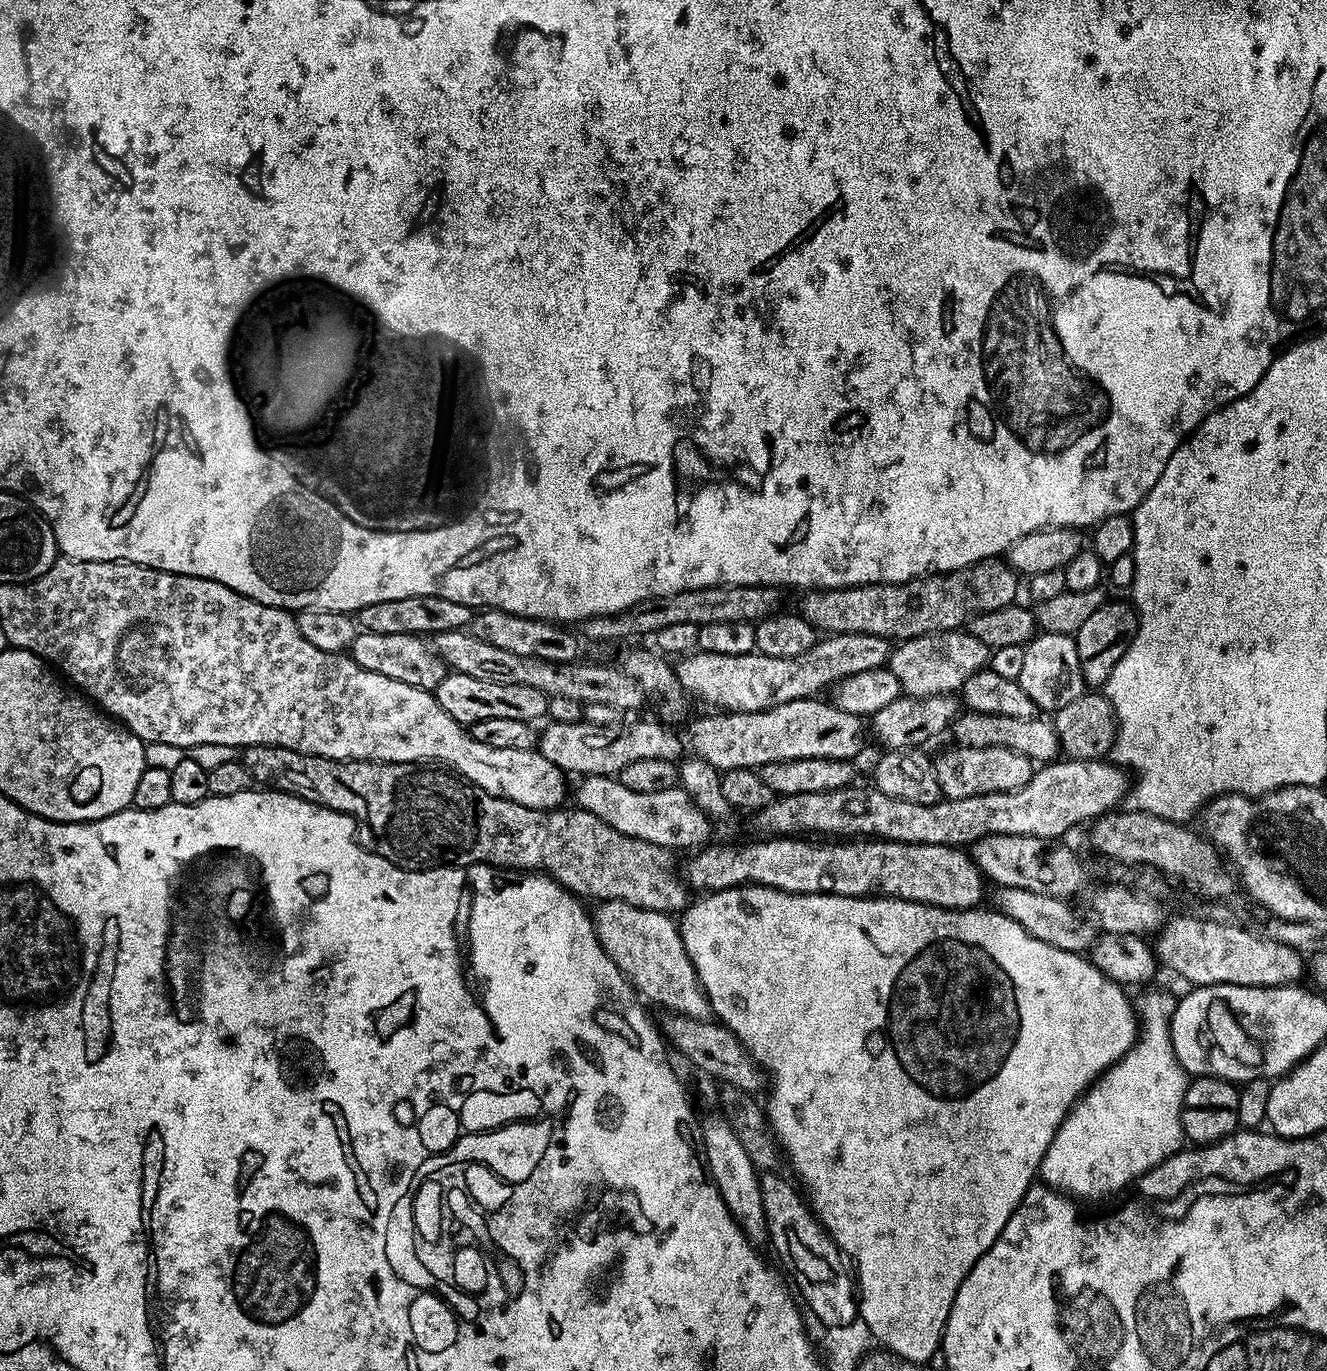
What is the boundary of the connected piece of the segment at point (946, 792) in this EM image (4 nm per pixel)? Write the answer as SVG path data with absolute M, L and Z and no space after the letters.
M951 746L940 757L935 757L936 777L941 793L949 800L961 800L978 794L990 794L991 792L1013 792L1026 782L1030 782L1034 771L1033 761L1027 760L1022 754L1018 754L1009 748L962 748Z

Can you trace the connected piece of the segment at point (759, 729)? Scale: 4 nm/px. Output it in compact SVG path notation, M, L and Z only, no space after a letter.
M809 698L807 700L795 700L794 702L782 702L773 708L767 708L761 712L729 712L727 710L719 711L718 716L704 716L701 720L696 720L692 724L692 752L691 755L697 760L704 760L710 766L714 766L717 772L723 774L735 768L751 768L758 770L766 762L786 762L787 760L801 760L802 758L826 758L827 760L846 760L851 761L852 756L856 756L864 748L864 732L866 736L866 724L861 717L854 714L846 714L846 710L837 708L835 703L828 704L824 698Z

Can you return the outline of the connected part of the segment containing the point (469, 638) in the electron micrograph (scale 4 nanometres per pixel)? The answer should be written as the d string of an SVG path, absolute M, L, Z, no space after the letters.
M450 630L439 632L431 637L433 650L442 658L453 672L470 674L470 678L482 678L486 682L506 682L514 686L534 686L548 697L574 698L580 705L600 703L602 706L614 706L618 714L632 712L646 704L644 691L619 666L612 668L608 664L584 664L574 662L550 662L546 658L526 658L523 654L513 654L498 646L490 646L482 638L474 638L471 630Z

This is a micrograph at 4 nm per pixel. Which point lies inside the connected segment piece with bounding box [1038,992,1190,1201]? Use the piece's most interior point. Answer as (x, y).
(1128, 1122)

